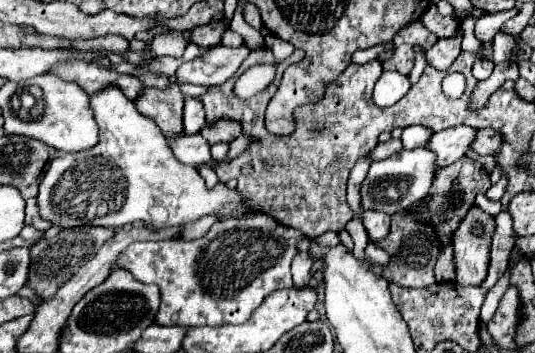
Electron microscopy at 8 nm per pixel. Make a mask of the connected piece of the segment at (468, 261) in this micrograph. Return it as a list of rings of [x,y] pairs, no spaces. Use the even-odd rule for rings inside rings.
[[[471,206],[467,216],[461,220],[459,228],[451,236],[451,246],[455,252],[457,282],[463,286],[477,286],[487,276],[489,266],[489,244],[495,232],[495,218],[483,212],[479,206]],[[473,222],[485,224],[485,236],[473,236]]]

